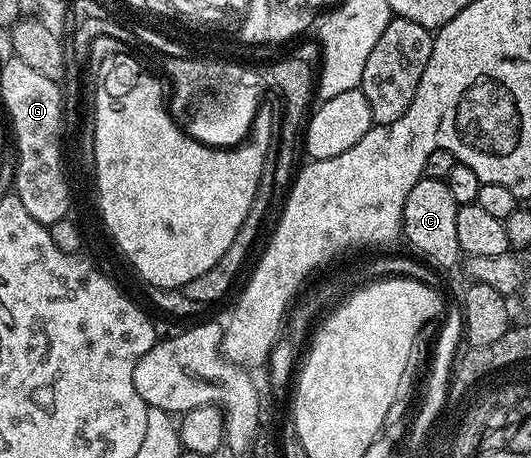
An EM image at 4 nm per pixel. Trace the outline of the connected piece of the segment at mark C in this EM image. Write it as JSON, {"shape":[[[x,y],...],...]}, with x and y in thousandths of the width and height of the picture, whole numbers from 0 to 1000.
{"shape":[[[825,386],[789,389],[785,400],[763,426],[759,445],[759,472],[755,476],[755,509],[776,546],[800,557],[802,570],[815,566],[823,579],[846,583],[866,559],[864,533],[861,531],[861,461],[864,445],[846,419],[840,393]]]}

